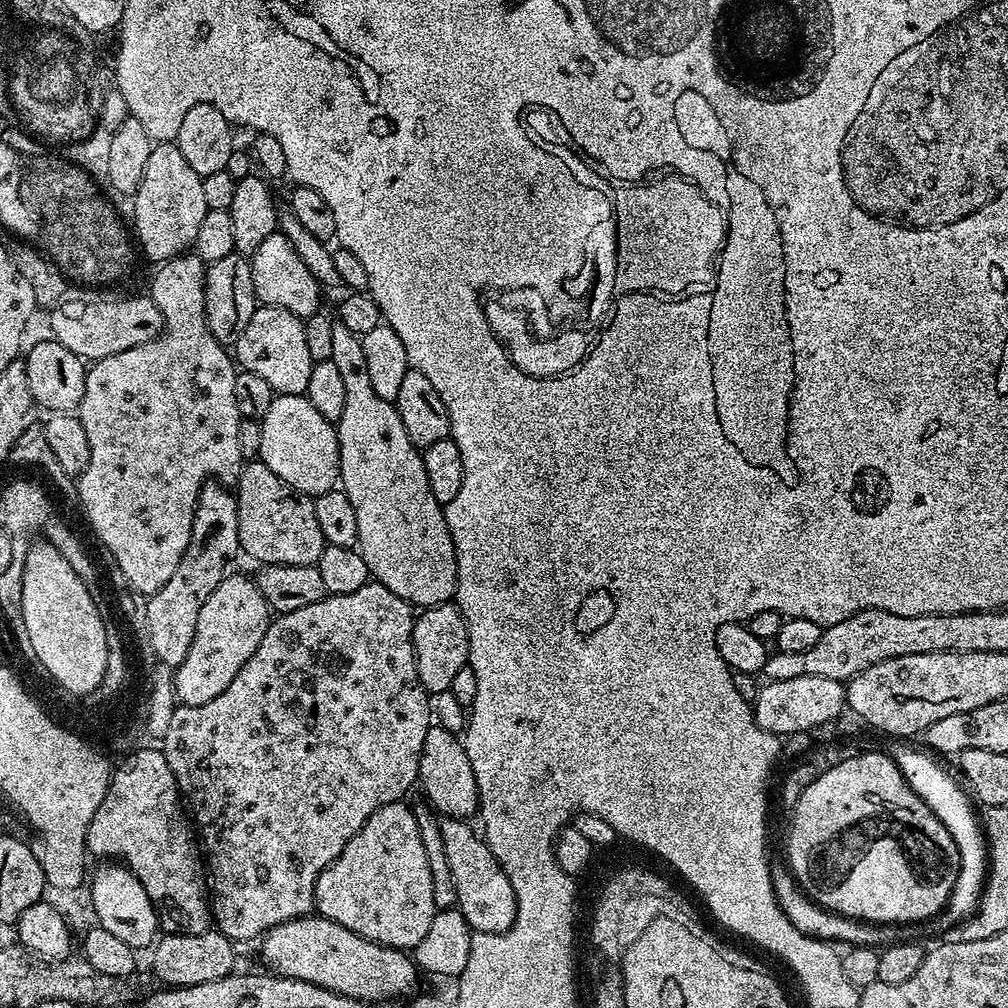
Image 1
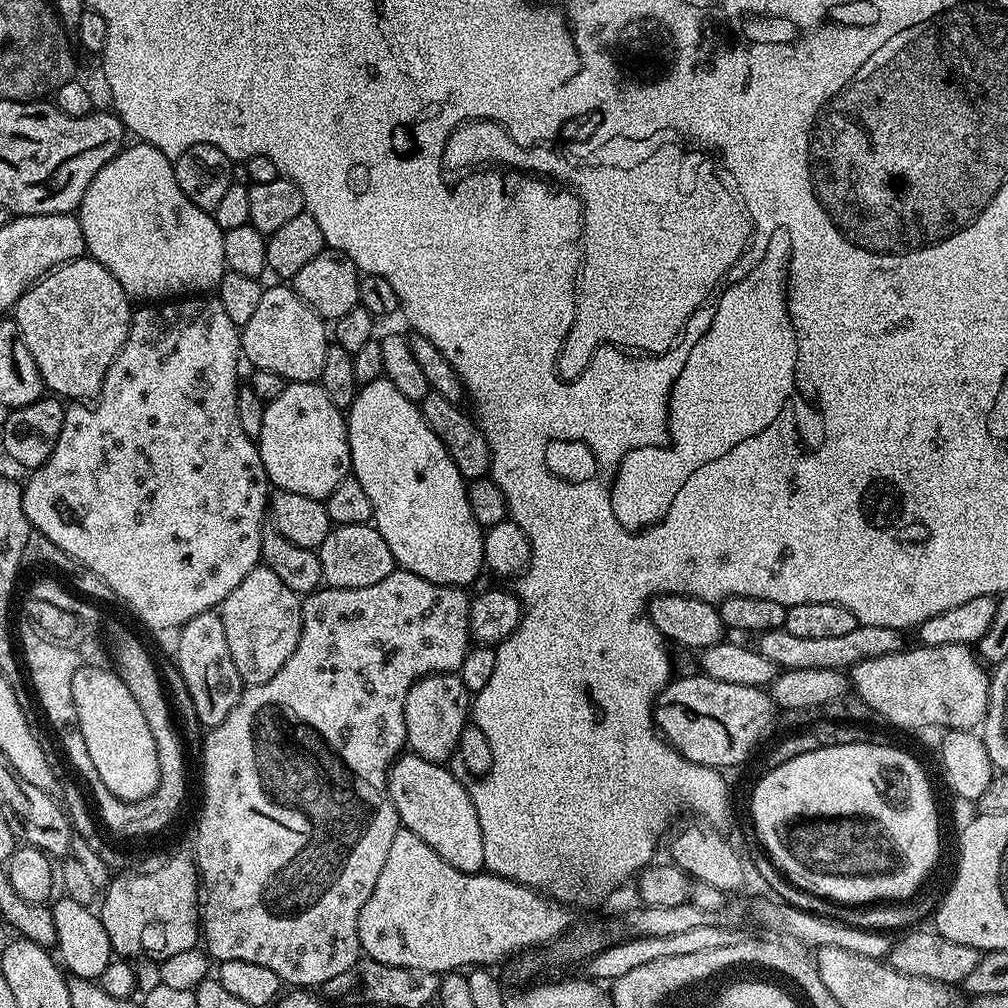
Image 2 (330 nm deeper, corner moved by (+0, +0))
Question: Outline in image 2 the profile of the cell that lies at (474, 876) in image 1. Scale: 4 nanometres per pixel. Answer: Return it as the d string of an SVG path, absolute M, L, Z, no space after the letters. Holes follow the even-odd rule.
M401 754L388 770L388 793L403 827L418 834L454 870L478 872L484 868L478 810L474 810L471 791L463 788L459 778L446 769L444 764L435 764L415 754Z

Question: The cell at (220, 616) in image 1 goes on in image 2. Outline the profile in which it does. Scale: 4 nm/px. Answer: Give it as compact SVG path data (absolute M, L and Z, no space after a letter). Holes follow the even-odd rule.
M257 566L230 590L230 594L220 605L218 611L222 626L226 626L226 646L230 646L230 658L238 666L238 674L245 685L270 682L286 658L294 654L302 630L300 613L301 597L274 570Z

